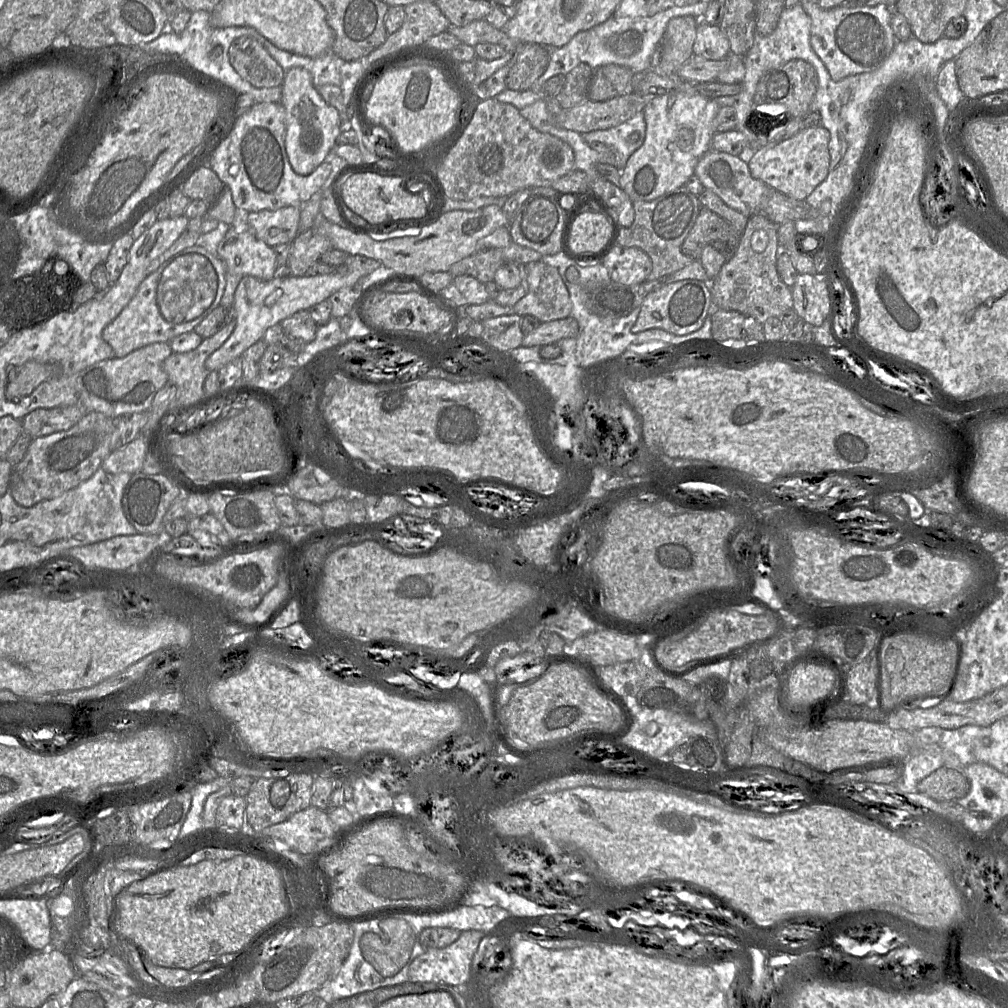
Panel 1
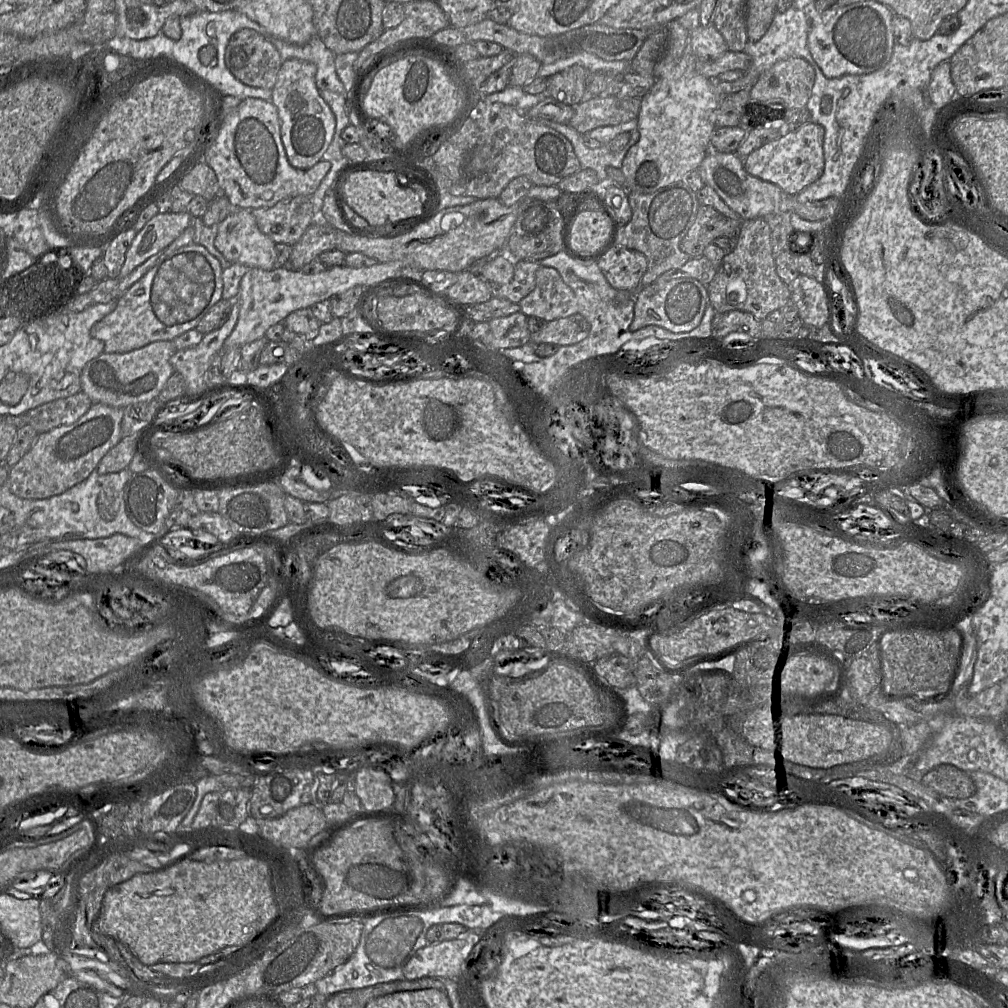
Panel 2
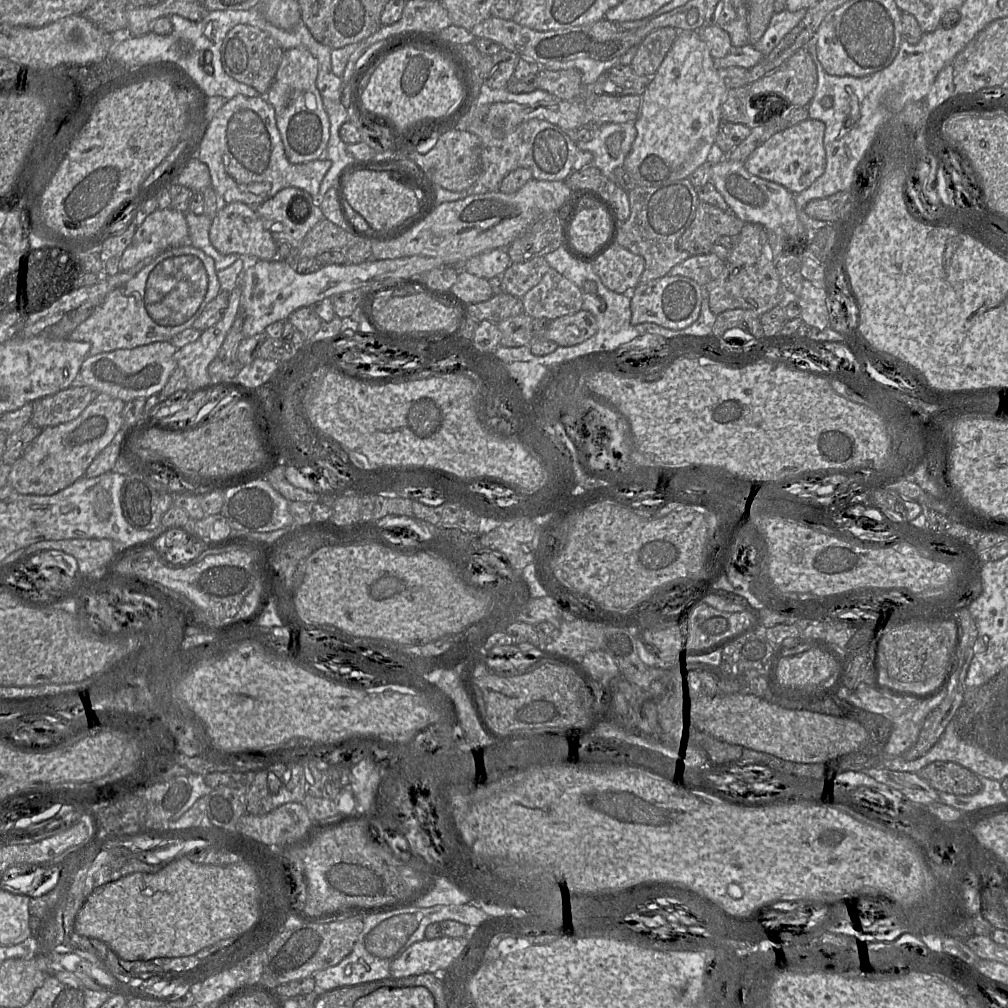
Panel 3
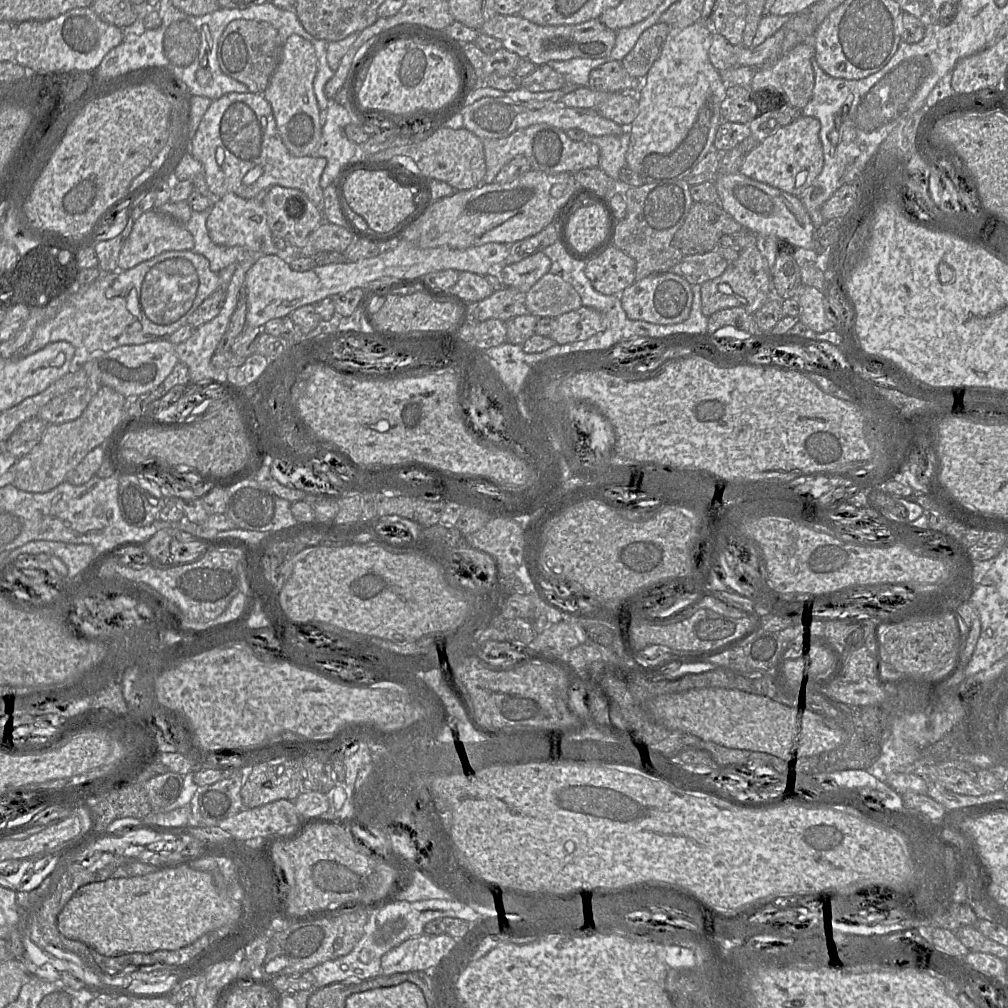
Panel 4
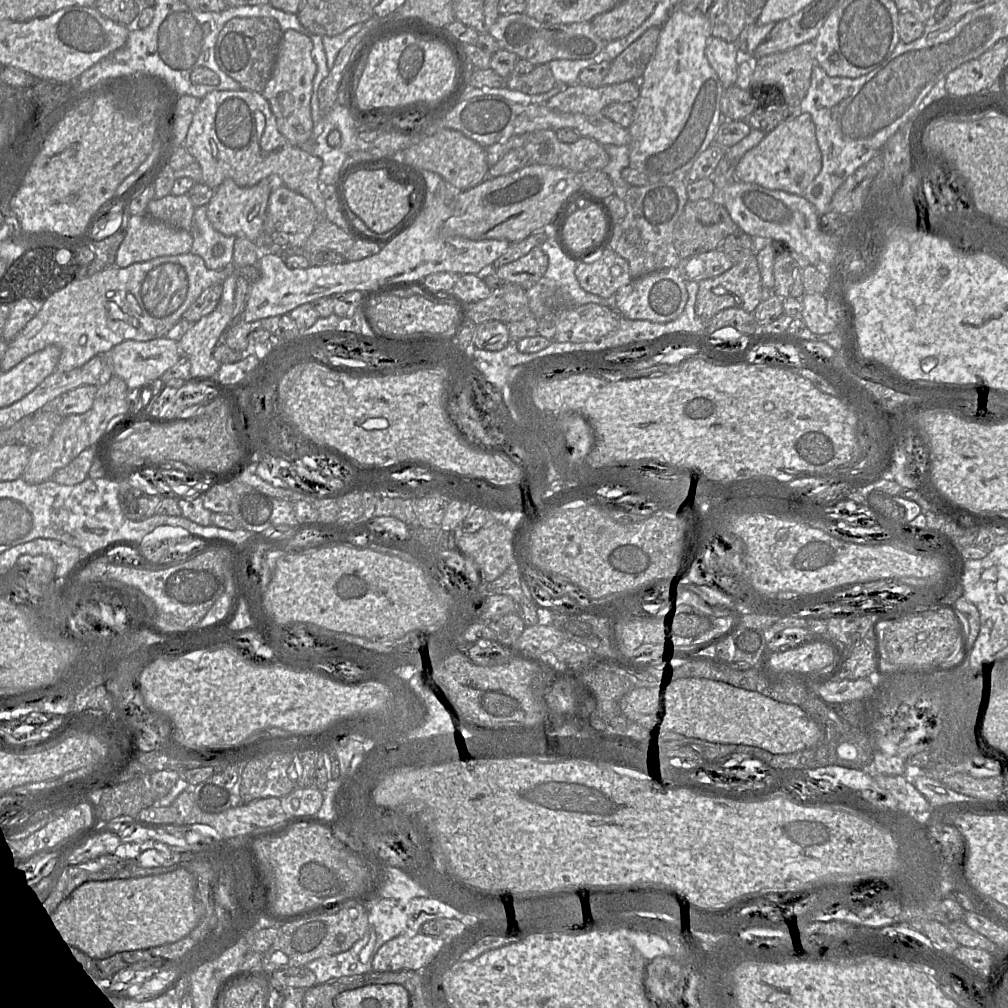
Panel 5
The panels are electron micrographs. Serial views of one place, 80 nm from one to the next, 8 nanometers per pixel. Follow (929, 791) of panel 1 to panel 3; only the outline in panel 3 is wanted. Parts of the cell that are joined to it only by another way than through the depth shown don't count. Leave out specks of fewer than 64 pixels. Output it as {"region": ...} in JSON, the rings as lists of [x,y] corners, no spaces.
{"region":[[[935,761],[916,773],[938,792],[974,795],[982,790],[979,776],[950,761]]]}

